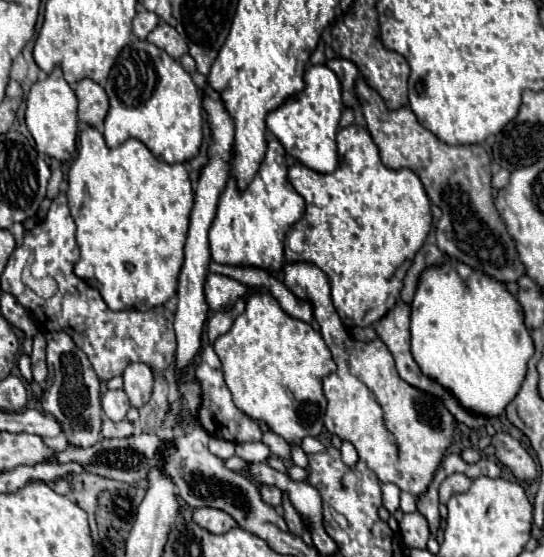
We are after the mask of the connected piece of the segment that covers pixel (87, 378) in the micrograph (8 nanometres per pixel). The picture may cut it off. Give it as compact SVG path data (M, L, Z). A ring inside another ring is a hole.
M52 332L46 336L46 356L48 356L48 370L52 374L52 386L44 392L44 412L62 428L62 434L68 438L70 446L90 448L94 446L102 434L102 406L100 406L100 380L94 374L86 354L78 350L72 338L64 332Z

